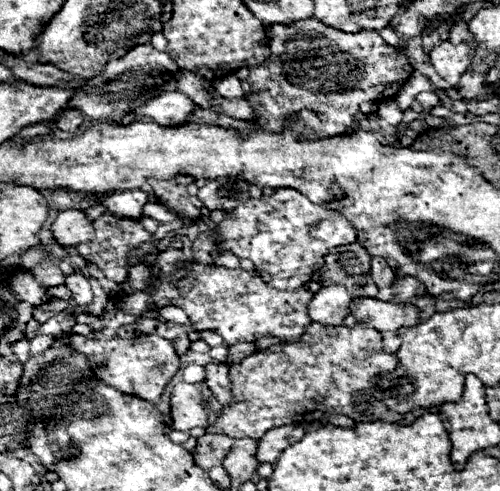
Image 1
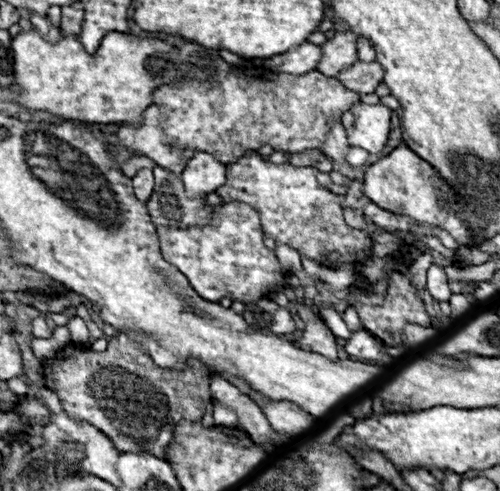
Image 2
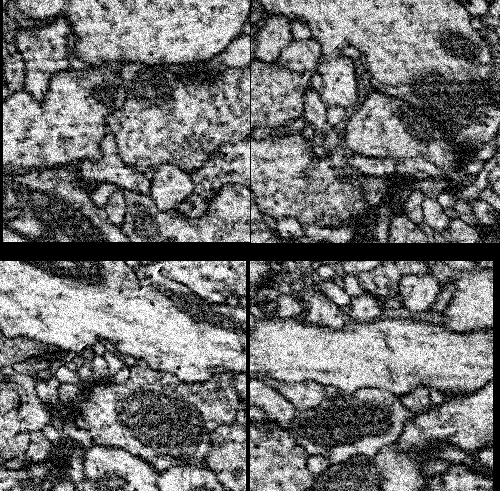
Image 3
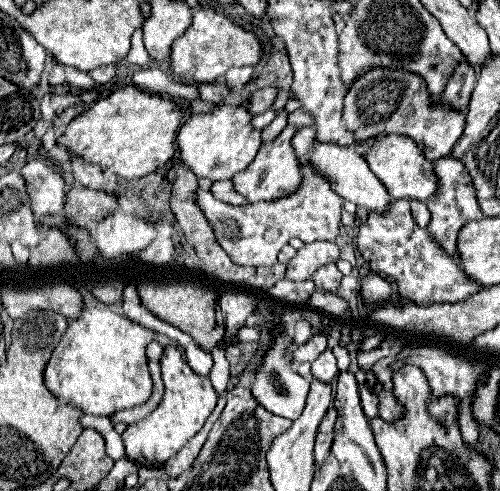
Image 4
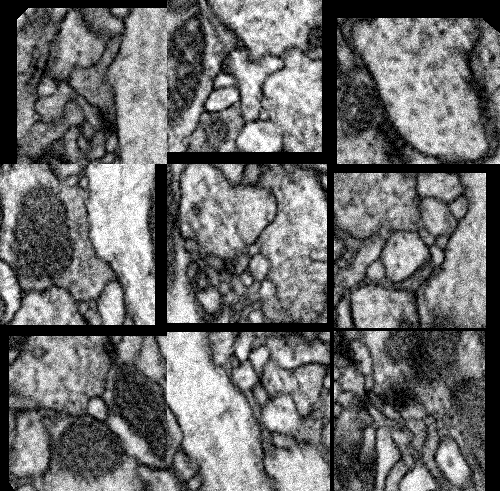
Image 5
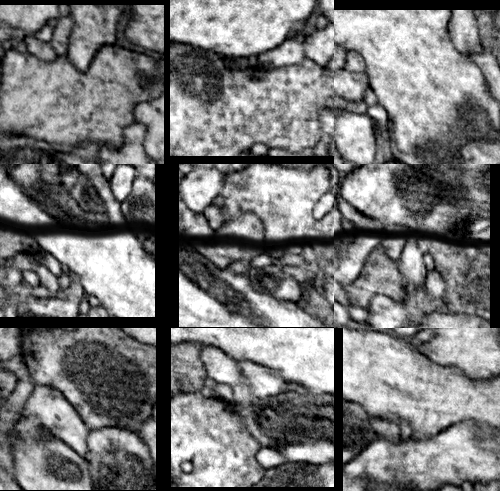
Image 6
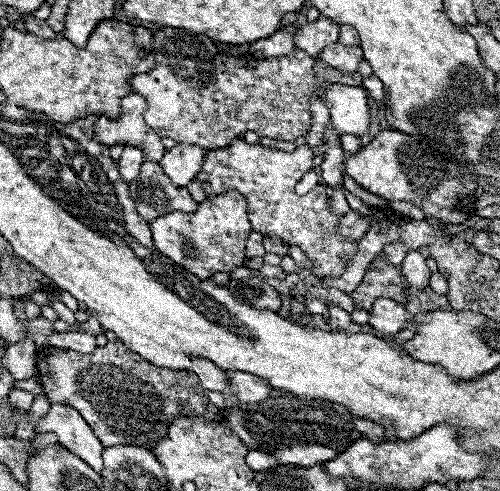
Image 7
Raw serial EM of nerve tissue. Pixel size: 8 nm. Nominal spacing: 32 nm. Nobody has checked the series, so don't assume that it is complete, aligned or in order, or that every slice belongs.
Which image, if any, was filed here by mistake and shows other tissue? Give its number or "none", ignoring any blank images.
4

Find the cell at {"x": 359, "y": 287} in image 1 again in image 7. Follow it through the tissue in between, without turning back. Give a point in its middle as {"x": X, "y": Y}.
{"x": 154, "y": 195}

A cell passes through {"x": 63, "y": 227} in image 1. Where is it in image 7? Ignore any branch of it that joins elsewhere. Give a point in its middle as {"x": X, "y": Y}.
{"x": 388, "y": 317}

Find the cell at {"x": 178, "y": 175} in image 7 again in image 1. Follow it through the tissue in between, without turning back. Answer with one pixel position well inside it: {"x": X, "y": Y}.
{"x": 329, "y": 306}

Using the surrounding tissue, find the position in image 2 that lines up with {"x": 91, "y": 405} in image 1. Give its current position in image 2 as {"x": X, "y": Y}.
{"x": 467, "y": 168}

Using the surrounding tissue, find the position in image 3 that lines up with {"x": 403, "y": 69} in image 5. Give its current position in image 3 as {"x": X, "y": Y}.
{"x": 137, "y": 30}

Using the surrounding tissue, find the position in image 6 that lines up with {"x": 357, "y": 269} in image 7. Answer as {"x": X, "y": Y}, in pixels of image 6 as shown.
{"x": 354, "y": 263}

